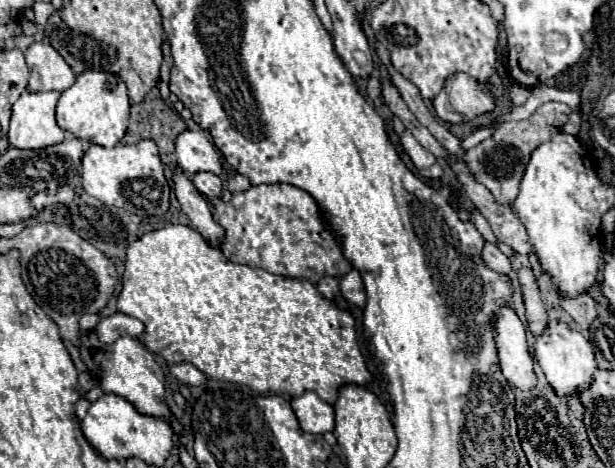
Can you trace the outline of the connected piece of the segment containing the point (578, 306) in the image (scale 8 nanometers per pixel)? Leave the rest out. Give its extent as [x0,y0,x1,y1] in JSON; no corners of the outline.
[559,293,597,331]

